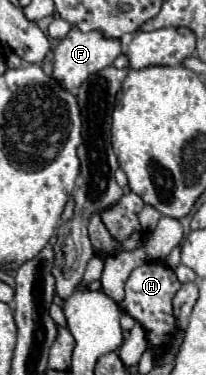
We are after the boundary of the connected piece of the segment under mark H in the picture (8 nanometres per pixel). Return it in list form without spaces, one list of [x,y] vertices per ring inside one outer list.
[[[151,262],[147,266],[135,268],[127,282],[125,282],[125,300],[119,304],[123,310],[127,310],[129,316],[133,316],[137,322],[143,322],[143,328],[147,330],[147,340],[149,346],[155,346],[163,334],[171,334],[171,326],[175,326],[175,316],[173,316],[173,296],[177,294],[181,282],[177,280],[175,272],[165,266],[163,262]]]

